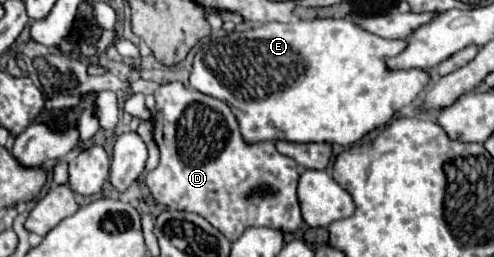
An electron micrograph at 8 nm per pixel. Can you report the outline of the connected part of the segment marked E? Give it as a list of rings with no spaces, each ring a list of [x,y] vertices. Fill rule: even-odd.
[[[312,19],[296,23],[264,23],[242,33],[204,43],[194,57],[190,87],[222,99],[234,111],[240,133],[246,143],[260,141],[296,141],[296,143],[336,143],[348,147],[366,133],[386,125],[402,107],[412,105],[422,87],[430,81],[426,71],[390,71],[386,59],[398,55],[406,47],[404,41],[390,41],[372,35],[346,19]]]

